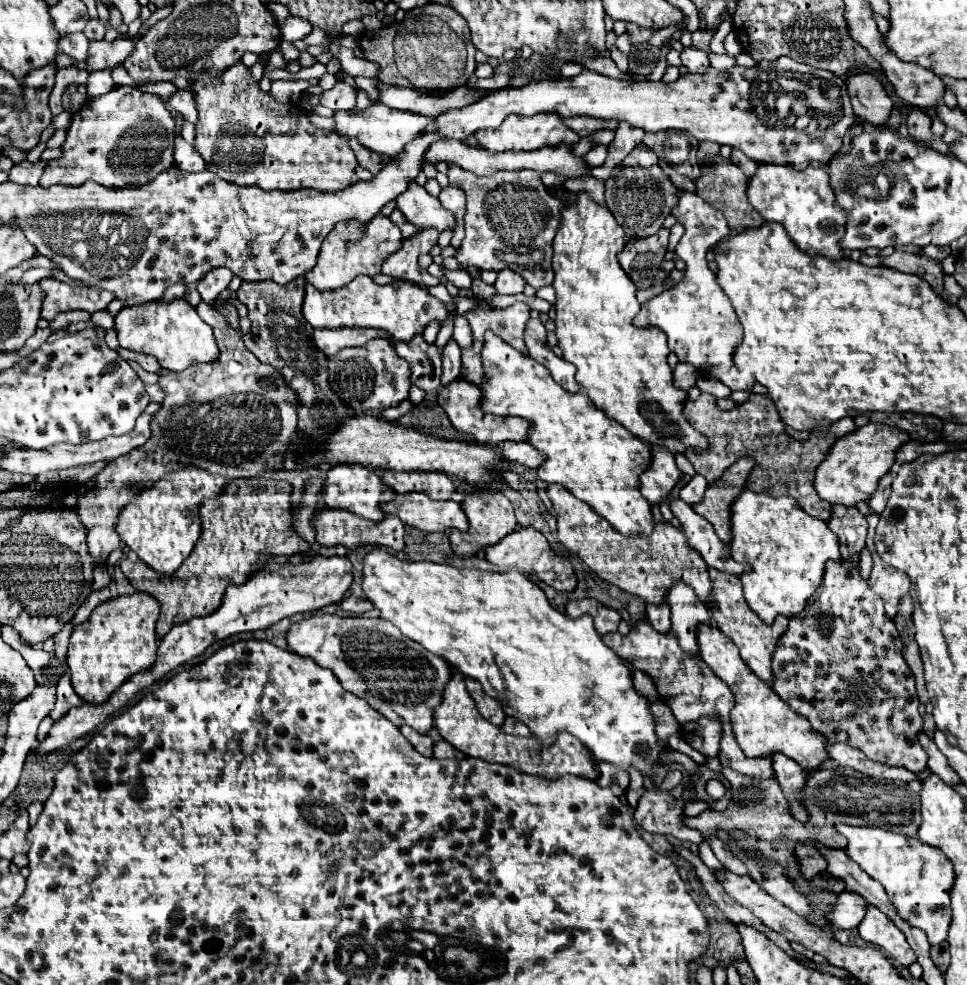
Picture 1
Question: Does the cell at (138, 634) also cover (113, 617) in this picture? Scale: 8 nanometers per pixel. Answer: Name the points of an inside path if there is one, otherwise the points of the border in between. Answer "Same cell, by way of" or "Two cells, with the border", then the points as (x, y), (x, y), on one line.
Same cell, by way of (129, 635)

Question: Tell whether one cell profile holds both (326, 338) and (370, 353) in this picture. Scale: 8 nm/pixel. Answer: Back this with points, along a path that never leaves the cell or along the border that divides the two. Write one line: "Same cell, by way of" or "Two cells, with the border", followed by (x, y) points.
Two cells, with the border (328, 358), (338, 353), (340, 349), (359, 347), (365, 345), (368, 341), (371, 341), (372, 339), (375, 339), (379, 336), (388, 338)

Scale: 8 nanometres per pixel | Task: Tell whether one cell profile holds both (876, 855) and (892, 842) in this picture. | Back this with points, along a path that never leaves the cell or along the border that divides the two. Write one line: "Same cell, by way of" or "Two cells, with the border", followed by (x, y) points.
Same cell, by way of (884, 848)

